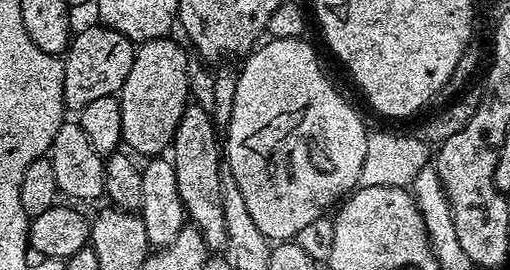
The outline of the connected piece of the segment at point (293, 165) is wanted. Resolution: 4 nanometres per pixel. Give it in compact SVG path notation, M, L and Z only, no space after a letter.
M307 38L269 39L269 43L261 42L243 60L244 68L239 68L233 112L222 147L241 190L240 197L246 199L246 206L258 229L270 241L292 241L300 229L323 216L327 207L335 208L338 201L359 184L370 131L364 128L363 117L328 80Z

